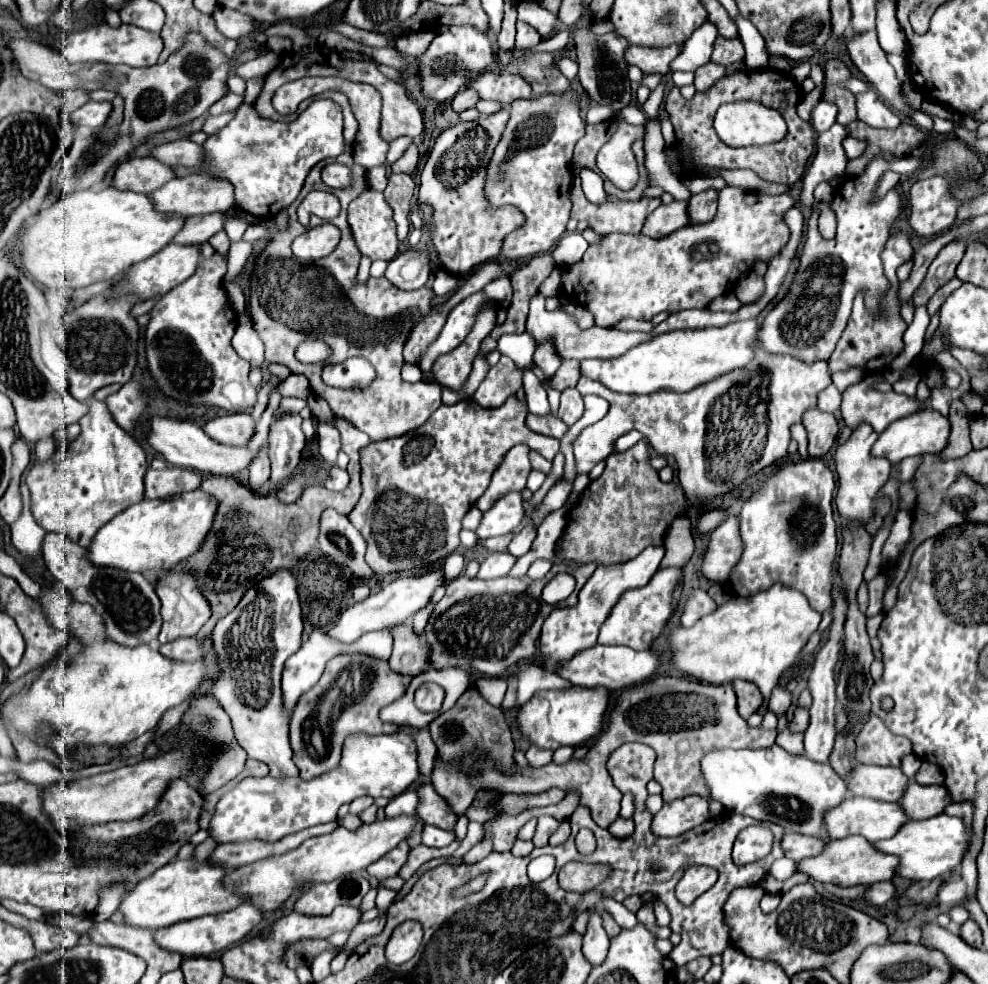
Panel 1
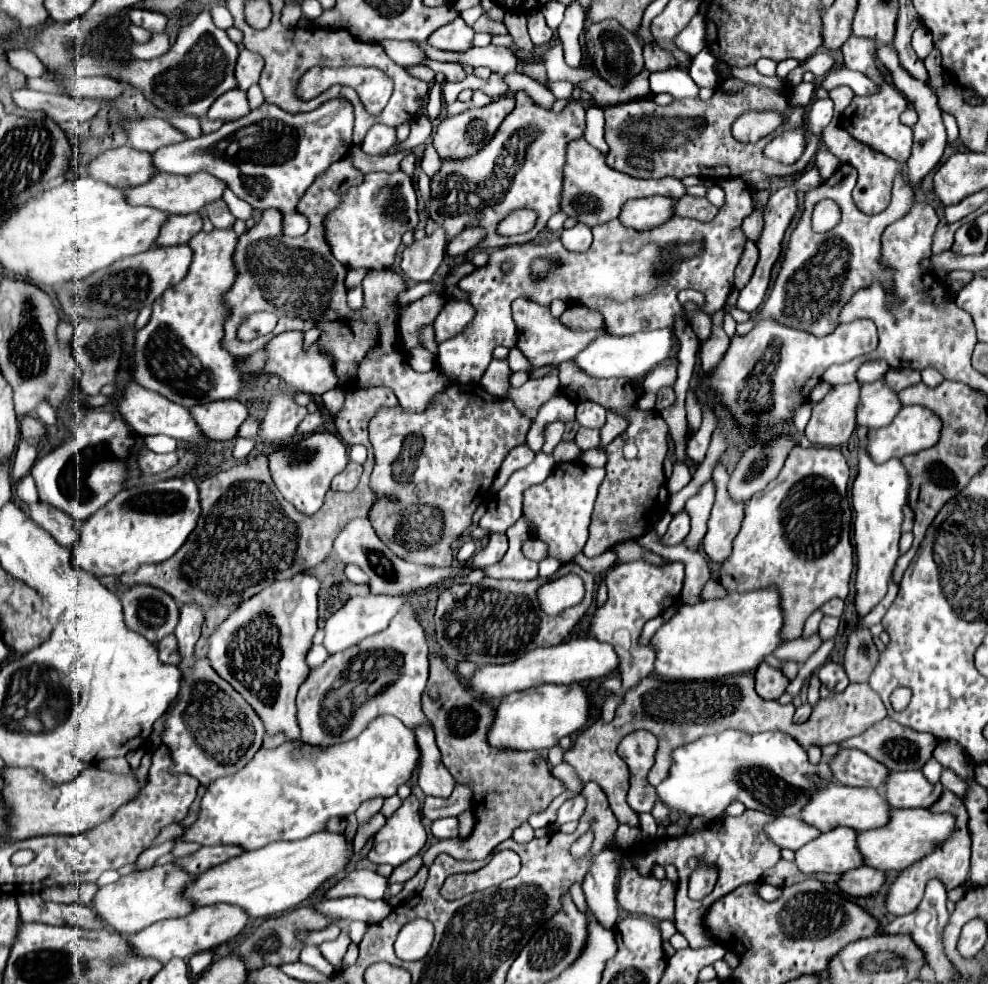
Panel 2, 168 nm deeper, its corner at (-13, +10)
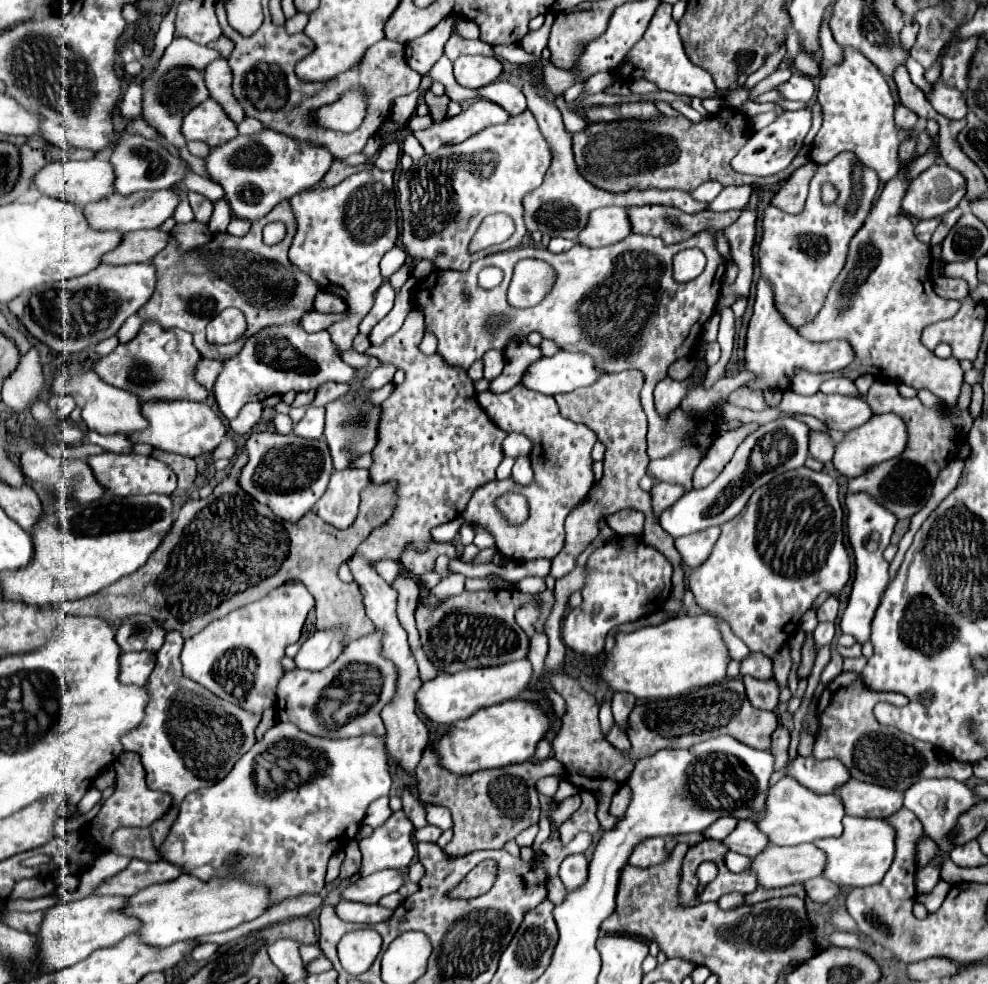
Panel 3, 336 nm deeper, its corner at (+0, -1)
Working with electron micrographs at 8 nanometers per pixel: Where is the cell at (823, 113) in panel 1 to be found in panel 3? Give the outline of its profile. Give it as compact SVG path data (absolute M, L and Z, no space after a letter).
M802 108L798 112L782 112L770 126L762 128L748 140L748 144L732 158L732 168L740 174L752 174L752 176L772 176L790 166L794 156L800 152L804 138L812 126L812 110Z

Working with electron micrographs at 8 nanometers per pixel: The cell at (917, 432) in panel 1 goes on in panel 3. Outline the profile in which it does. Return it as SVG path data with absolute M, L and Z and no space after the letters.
M880 414L880 416L872 416L868 424L862 424L860 428L848 432L846 438L840 444L836 444L832 462L838 472L846 474L848 478L856 478L864 474L864 470L900 456L906 450L906 446L908 446L908 428L904 420L896 414Z

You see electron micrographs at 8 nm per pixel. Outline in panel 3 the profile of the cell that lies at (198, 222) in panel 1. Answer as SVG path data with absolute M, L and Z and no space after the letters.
M136 230L124 234L118 248L108 252L102 262L108 264L132 264L132 262L152 262L152 258L166 248L170 232L156 230Z

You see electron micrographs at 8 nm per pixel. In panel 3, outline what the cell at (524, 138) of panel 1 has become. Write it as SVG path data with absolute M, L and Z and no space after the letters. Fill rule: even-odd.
M532 112L510 116L508 122L488 126L476 136L426 154L400 178L400 210L402 210L402 242L406 252L420 260L428 258L436 268L468 270L470 264L488 254L512 250L520 246L528 234L524 224L524 196L536 190L550 166L552 154ZM504 212L514 218L516 232L500 246L492 246L470 254L468 244L476 228L488 214Z

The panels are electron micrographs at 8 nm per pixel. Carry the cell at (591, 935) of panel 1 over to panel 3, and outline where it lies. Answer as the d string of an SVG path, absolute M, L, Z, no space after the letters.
M574 854L564 858L558 876L568 892L574 892L580 886L584 886L588 880L588 860L584 858L584 854Z

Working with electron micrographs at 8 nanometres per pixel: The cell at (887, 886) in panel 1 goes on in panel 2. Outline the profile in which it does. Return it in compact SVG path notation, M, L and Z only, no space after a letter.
M857 867L849 873L843 873L837 881L837 887L851 897L865 897L875 893L885 881L885 873L873 867Z

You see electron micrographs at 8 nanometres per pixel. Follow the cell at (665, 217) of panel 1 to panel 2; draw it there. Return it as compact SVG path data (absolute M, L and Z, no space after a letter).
M645 197L645 199L625 201L625 207L621 207L621 213L617 219L625 227L631 227L637 231L653 229L671 219L673 203L675 201L667 197Z

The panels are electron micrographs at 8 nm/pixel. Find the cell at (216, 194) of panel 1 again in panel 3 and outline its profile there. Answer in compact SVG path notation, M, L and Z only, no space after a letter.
M168 188L168 190L156 190L156 192L136 192L132 196L112 194L112 196L104 198L104 200L86 204L84 214L88 216L88 222L92 222L92 228L118 230L118 232L126 234L126 232L132 232L132 230L162 226L168 218L174 216L174 210L176 210L178 204L180 204L178 190Z

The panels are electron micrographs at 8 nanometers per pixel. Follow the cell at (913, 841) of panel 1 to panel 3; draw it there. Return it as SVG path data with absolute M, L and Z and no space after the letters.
M846 816L844 818L844 834L838 838L824 838L816 840L814 844L822 848L828 856L828 864L824 876L840 886L872 886L878 884L884 874L888 872L894 860L894 838L896 832L886 818L858 818Z

